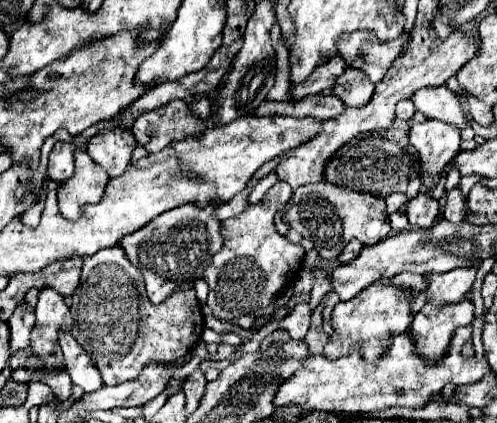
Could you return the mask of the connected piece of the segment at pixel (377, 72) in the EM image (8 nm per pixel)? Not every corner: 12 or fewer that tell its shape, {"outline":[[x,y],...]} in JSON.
{"outline":[[371,31],[337,39],[337,55],[379,83],[407,43]]}

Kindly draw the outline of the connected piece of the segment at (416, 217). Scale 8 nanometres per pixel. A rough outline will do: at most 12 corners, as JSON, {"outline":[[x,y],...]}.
{"outline":[[419,193],[407,205],[413,227],[431,227],[439,203]]}

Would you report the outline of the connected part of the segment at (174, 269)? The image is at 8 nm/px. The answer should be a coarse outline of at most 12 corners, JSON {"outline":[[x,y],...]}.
{"outline":[[213,207],[165,211],[119,247],[161,303],[221,247]]}

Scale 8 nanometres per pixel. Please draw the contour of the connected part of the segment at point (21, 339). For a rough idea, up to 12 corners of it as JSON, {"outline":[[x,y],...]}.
{"outline":[[19,303],[11,319],[11,349],[27,347],[35,313]]}

